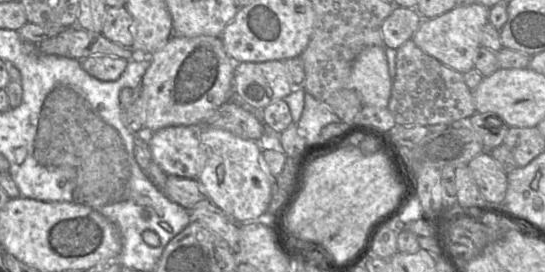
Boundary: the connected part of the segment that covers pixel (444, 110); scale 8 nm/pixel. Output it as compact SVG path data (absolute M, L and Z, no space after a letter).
M412 39L407 40L396 54L396 75L392 84L388 110L397 125L430 126L450 123L463 118L470 118L476 113L472 91L465 83L464 75L444 65L434 57L423 52Z

